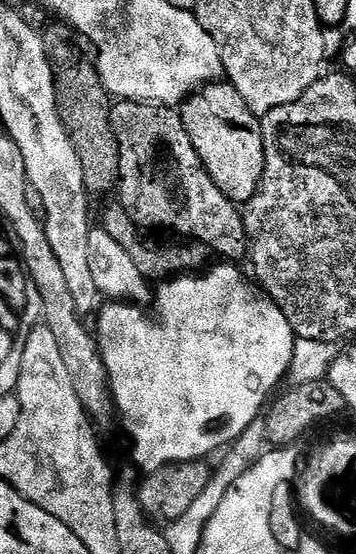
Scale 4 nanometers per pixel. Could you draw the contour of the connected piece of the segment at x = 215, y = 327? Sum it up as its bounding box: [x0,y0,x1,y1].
[96,261,298,473]

